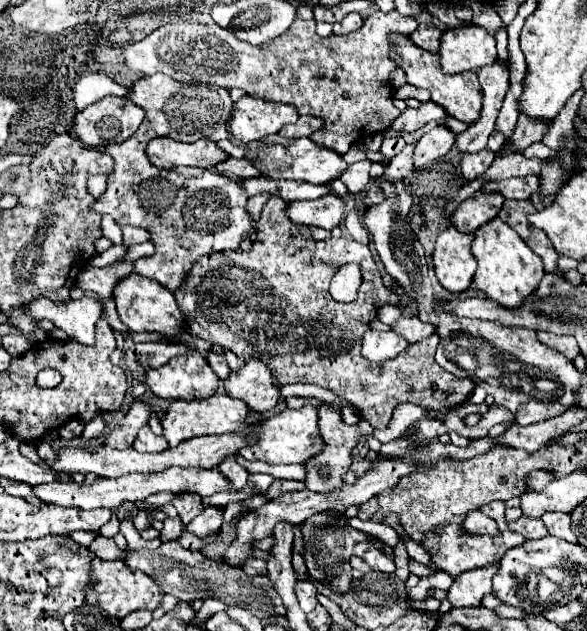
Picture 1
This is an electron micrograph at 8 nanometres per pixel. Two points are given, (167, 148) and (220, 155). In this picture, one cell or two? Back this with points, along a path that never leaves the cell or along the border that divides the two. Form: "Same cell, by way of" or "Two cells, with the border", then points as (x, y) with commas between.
Same cell, by way of (192, 153)

